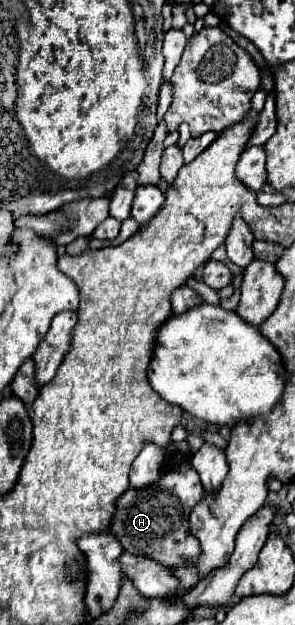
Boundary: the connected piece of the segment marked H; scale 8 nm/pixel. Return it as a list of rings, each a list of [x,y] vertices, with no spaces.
[[[189,463],[181,465],[175,471],[165,471],[155,485],[143,489],[129,487],[117,501],[117,513],[111,531],[121,541],[127,553],[151,557],[165,563],[167,567],[193,563],[201,555],[201,551],[199,541],[195,541],[195,535],[191,535],[189,515],[201,499],[203,487],[199,475]]]

